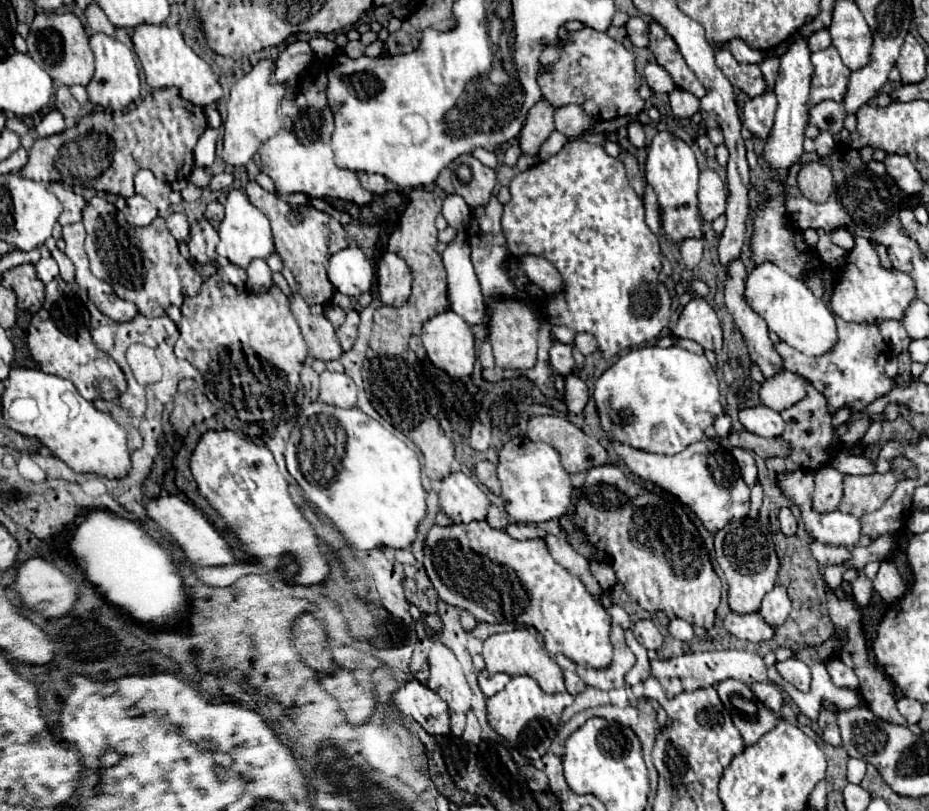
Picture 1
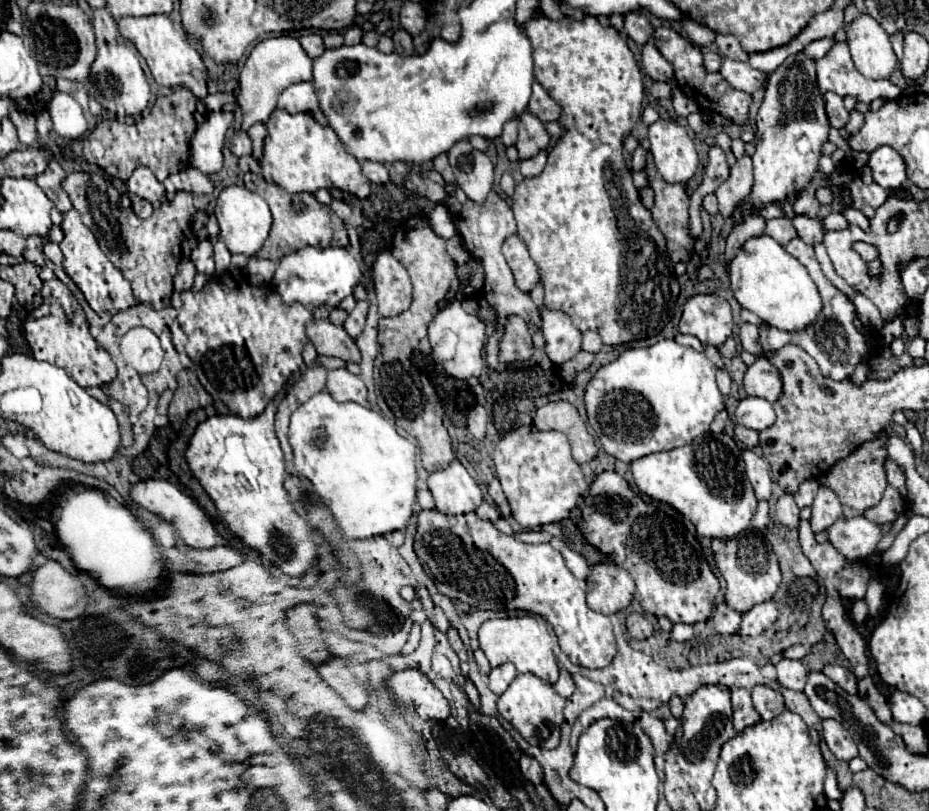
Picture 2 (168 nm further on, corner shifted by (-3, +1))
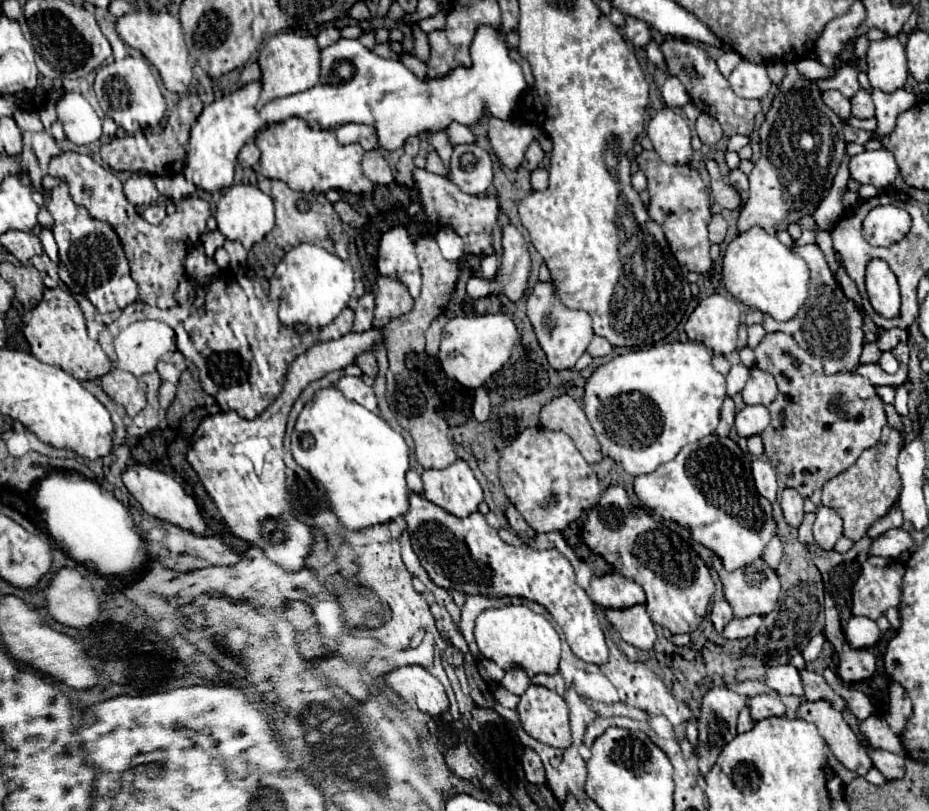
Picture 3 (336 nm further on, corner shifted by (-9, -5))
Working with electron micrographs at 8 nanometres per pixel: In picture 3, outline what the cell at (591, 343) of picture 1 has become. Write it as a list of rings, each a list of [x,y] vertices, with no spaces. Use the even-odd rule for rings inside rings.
[[[594,336],[594,340],[588,346],[588,354],[590,356],[608,356],[612,352],[612,344],[606,338]]]

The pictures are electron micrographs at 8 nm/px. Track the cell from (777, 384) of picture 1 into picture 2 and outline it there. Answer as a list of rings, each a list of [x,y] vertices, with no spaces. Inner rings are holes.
[[[758,356],[744,376],[744,390],[748,396],[776,402],[778,396],[782,396],[782,378],[778,376],[778,368],[774,368],[768,358]]]

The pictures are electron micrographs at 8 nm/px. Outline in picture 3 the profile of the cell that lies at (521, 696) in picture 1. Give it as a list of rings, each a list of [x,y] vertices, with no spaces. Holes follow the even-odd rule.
[[[530,684],[516,710],[522,728],[532,738],[554,748],[568,748],[572,744],[568,706],[560,694],[544,686]]]

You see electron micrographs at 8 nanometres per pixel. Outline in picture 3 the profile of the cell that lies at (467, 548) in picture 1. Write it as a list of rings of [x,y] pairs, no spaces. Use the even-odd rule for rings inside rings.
[[[414,492],[408,494],[408,514],[404,514],[404,520],[408,524],[412,548],[434,584],[438,584],[446,590],[460,590],[464,594],[524,596],[528,600],[534,600],[552,614],[552,618],[562,628],[568,646],[572,648],[572,652],[578,658],[582,658],[584,662],[592,662],[592,664],[608,662],[608,646],[606,646],[604,634],[600,630],[600,624],[598,624],[598,618],[594,612],[594,604],[586,596],[586,592],[576,584],[572,564],[558,550],[534,550],[526,544],[510,546],[500,540],[498,532],[486,524],[484,516],[480,512],[474,512],[466,518],[456,518],[454,514],[442,510],[440,506],[432,504],[430,500],[426,500],[424,496],[414,494]]]

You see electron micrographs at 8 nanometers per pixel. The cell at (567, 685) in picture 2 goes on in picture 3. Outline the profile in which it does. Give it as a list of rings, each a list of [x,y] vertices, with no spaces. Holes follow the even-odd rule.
[[[536,674],[530,682],[546,686],[546,688],[558,692],[560,696],[564,696],[564,692],[566,692],[566,684],[564,684],[564,680],[558,674]]]

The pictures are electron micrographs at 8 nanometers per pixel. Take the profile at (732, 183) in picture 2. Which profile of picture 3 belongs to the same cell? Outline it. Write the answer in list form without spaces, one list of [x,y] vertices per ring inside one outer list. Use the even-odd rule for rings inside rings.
[[[712,158],[706,160],[706,170],[708,170],[708,174],[710,174],[710,188],[712,188],[714,200],[716,200],[722,208],[728,208],[728,210],[738,208],[738,204],[740,204],[740,200],[742,200],[740,194],[738,194],[730,184],[726,184],[726,182],[722,180],[722,174],[720,174],[720,170],[718,170],[718,164],[716,164]]]

